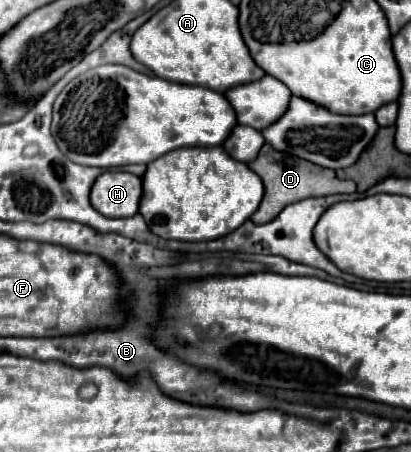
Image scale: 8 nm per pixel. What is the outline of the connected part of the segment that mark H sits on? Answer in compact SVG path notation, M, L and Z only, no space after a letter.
M107 171L91 189L91 205L107 217L133 217L139 213L143 181L131 173Z

